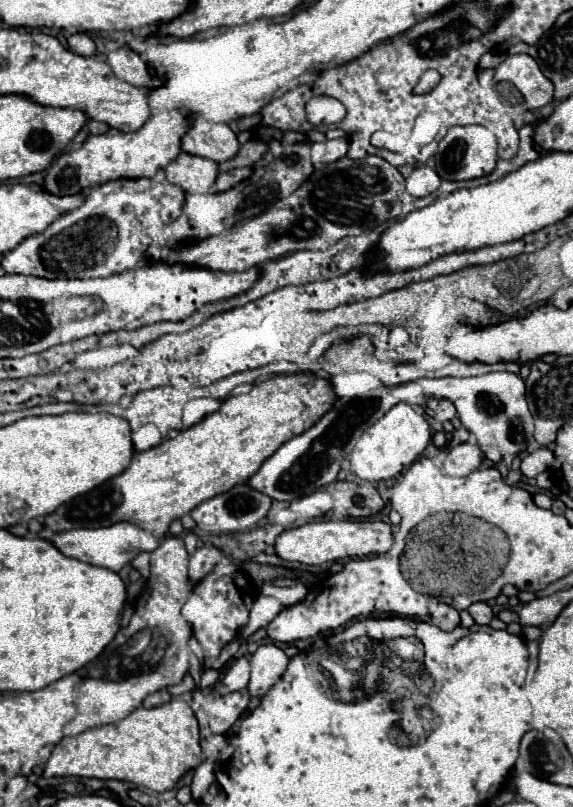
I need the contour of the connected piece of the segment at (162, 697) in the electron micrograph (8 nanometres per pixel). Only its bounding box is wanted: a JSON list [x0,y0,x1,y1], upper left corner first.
[142,689,170,709]

